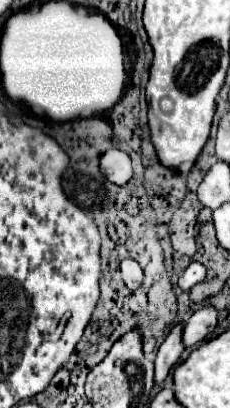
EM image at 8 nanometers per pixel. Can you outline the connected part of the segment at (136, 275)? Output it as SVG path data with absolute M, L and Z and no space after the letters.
M125 259L125 261L121 263L121 277L123 277L123 281L125 281L125 285L127 285L129 289L139 289L139 287L143 285L145 271L143 271L143 267L141 267L137 261Z

